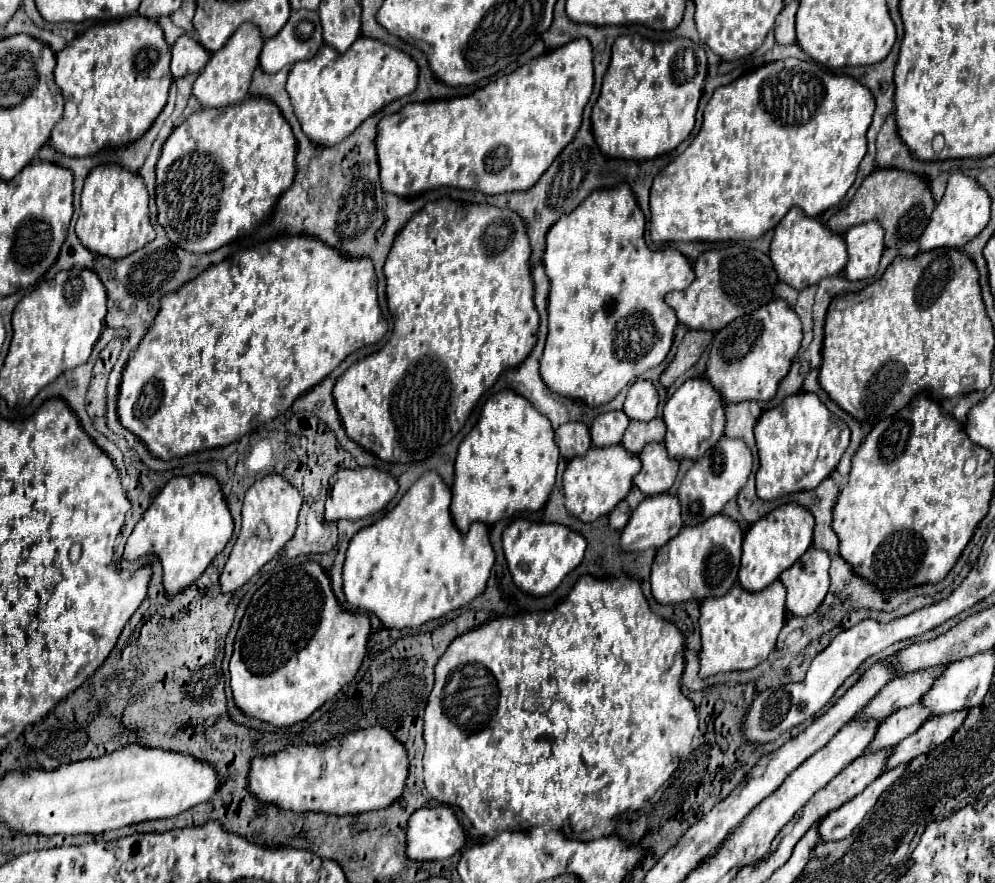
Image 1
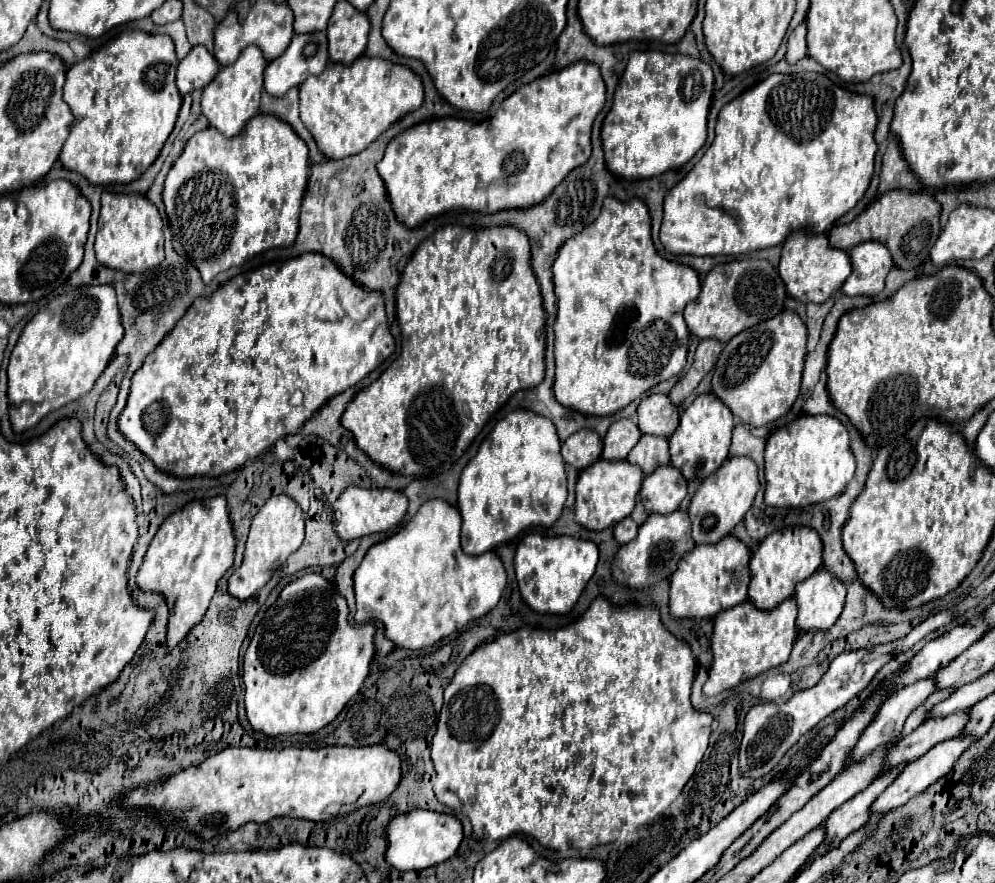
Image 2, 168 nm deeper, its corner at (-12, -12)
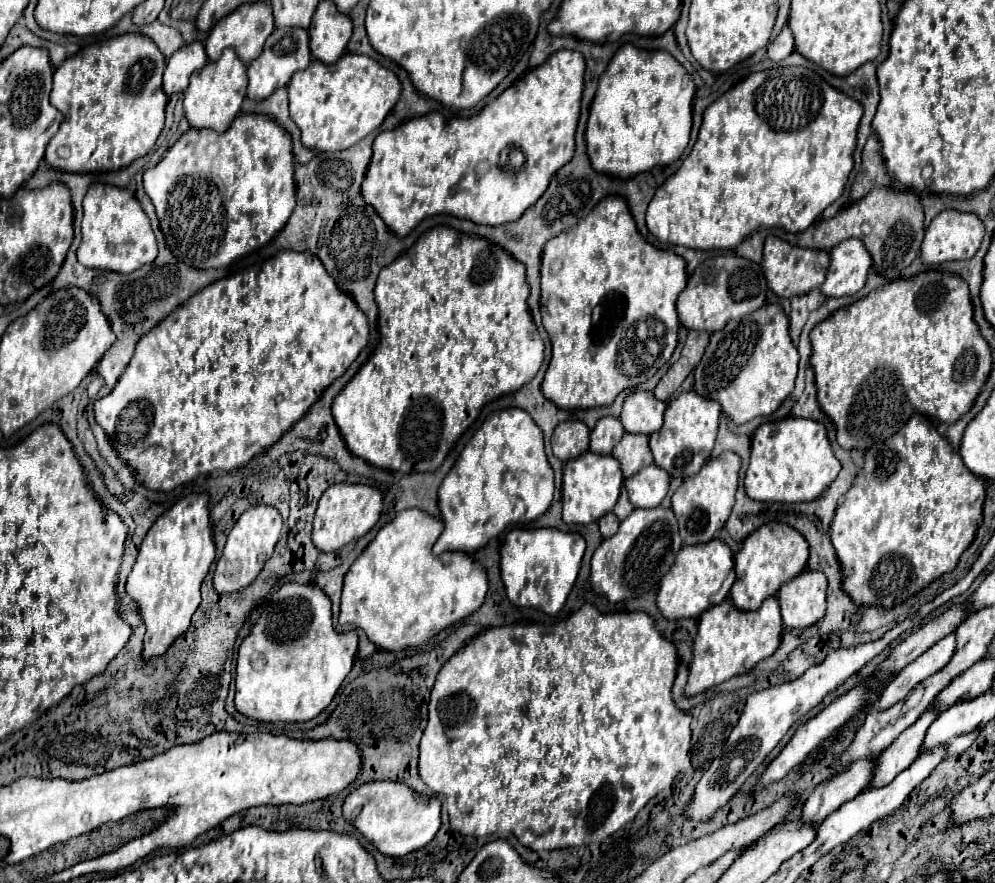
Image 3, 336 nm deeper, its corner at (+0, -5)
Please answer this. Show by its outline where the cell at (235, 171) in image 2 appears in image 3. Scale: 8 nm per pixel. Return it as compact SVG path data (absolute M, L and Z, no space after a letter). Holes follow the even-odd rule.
M238 114L226 132L190 128L154 168L144 172L144 188L156 208L166 244L176 258L198 270L226 268L234 260L268 244L286 226L296 206L290 134L260 114Z

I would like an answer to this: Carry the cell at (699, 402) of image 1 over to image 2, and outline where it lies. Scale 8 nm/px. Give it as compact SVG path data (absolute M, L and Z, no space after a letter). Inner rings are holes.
M706 393L698 395L690 407L680 417L680 425L670 437L670 455L672 455L672 465L682 471L686 479L704 479L710 473L714 473L722 461L728 457L730 449L730 439L732 439L732 429L734 429L734 419L730 409L716 399L716 395Z

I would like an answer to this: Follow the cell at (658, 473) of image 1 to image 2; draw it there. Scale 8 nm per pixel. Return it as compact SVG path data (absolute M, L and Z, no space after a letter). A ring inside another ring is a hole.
M672 465L656 467L654 473L644 477L640 497L648 513L672 513L686 497L686 479Z

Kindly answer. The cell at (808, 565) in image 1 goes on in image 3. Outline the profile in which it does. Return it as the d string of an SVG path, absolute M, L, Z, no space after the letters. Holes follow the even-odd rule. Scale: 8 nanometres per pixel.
M804 570L778 590L782 624L786 628L808 628L826 614L826 576Z

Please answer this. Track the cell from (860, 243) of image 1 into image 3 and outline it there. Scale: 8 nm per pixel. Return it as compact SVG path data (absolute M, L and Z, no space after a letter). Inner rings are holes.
M844 240L830 252L830 268L820 292L824 296L840 298L846 294L856 294L868 276L872 258L860 240Z

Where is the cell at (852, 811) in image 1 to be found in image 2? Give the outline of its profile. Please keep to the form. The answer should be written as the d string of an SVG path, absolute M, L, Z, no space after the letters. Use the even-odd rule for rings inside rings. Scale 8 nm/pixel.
M952 737L952 739L946 739L946 741L942 741L942 743L938 743L938 745L934 745L924 757L920 757L918 761L914 761L912 765L908 765L908 767L904 767L904 771L900 773L900 777L896 777L896 781L892 783L892 785L888 785L888 789L876 799L876 805L872 805L872 813L890 813L890 811L894 811L896 807L900 807L900 805L904 805L910 797L914 797L914 795L918 795L918 793L922 793L926 787L930 787L936 779L940 779L942 775L946 775L950 769L952 769L952 765L954 765L954 761L960 757L960 753L964 751L964 749L968 749L972 743L974 743L976 739L962 739L962 737Z

